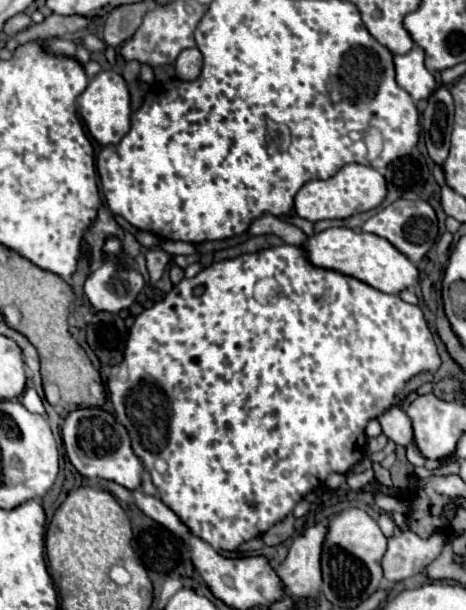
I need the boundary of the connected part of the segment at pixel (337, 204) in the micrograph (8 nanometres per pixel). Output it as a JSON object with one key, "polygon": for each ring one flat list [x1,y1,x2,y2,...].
{"polygon":[[351,163,339,169,333,177,329,179,317,179,309,181,301,187,301,191,295,195,295,211,299,217,307,221,321,221,321,219,347,219,357,213,371,211,379,207,385,201,385,177,369,167,369,165,359,165]]}

